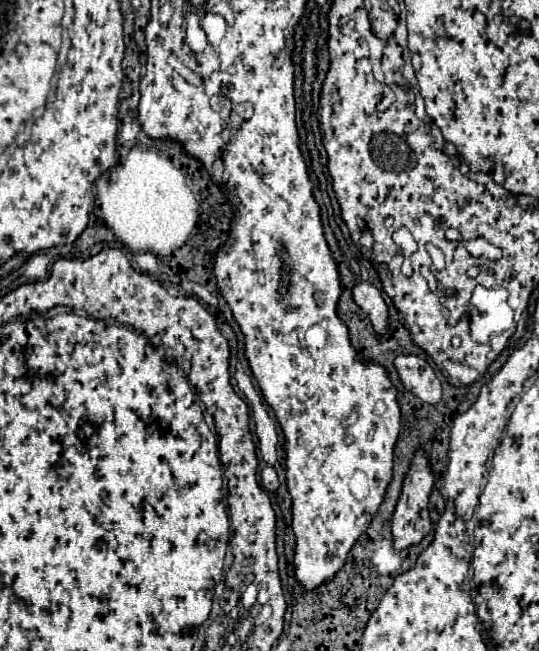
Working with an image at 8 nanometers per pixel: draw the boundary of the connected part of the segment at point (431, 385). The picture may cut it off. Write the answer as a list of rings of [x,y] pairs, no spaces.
[[[400,355],[394,360],[402,383],[422,401],[436,405],[442,399],[442,385],[426,359],[418,355]]]

